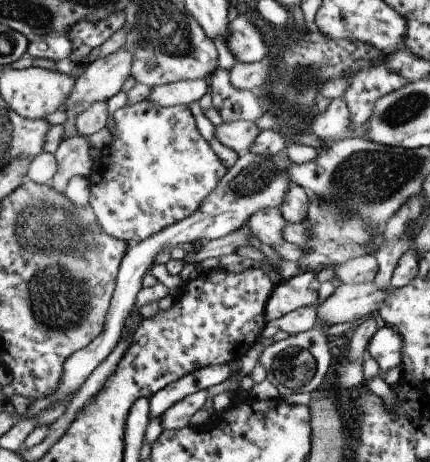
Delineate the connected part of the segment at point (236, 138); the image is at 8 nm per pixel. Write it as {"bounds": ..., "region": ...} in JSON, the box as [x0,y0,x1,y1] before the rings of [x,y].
{"bounds":[215,121,259,155],"region":[[[255,121],[221,122],[219,126],[215,126],[217,140],[239,155],[249,153],[249,148],[259,132]]]}

